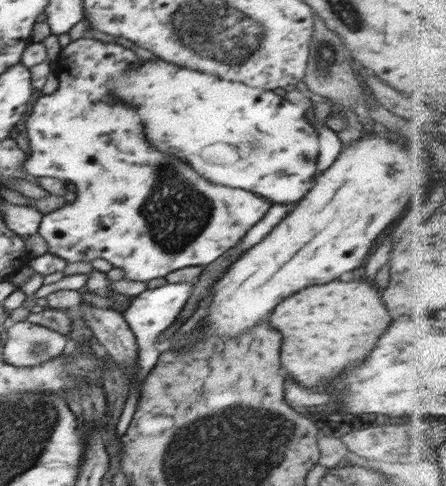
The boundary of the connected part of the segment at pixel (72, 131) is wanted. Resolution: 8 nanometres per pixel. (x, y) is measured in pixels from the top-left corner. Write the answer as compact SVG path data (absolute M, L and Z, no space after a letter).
M84 36L72 43L64 42L53 70L59 80L57 90L40 96L29 111L26 129L31 152L21 169L34 177L53 177L63 184L72 182L76 187L75 194L68 197L63 207L42 215L38 232L47 242L49 253L68 263L103 258L115 268L121 268L126 273L124 279L147 283L181 268L211 264L265 216L269 202L247 190L205 182L191 166L153 150L145 142L137 112L121 106L107 87L113 79L123 83L130 70L141 61L131 49L116 42L106 43Z

